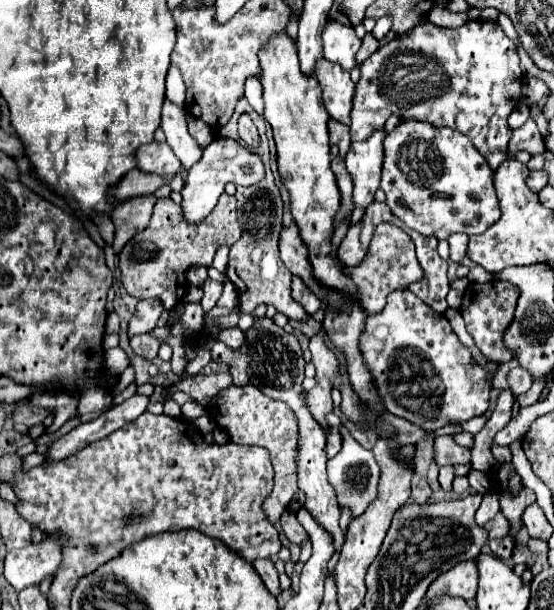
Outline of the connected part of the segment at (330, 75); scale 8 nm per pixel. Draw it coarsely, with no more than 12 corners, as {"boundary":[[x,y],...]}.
{"boundary":[[322,59],[314,75],[330,117],[348,125],[350,73]]}

